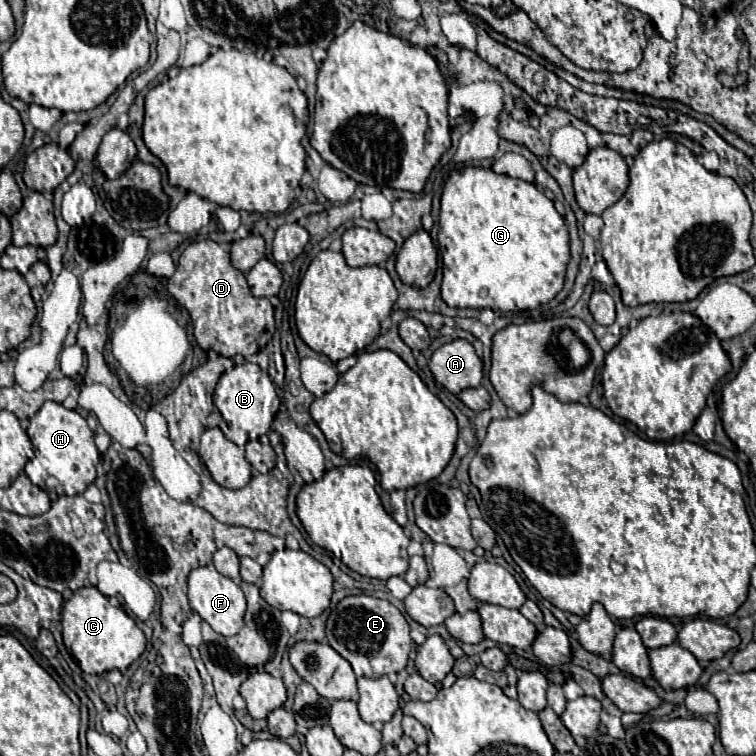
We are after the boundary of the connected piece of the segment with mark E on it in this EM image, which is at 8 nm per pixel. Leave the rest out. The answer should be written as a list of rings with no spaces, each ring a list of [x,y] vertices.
[[[347,596],[327,618],[327,642],[341,654],[357,676],[379,678],[389,672],[401,672],[411,652],[409,624],[405,616],[387,600],[373,596]]]

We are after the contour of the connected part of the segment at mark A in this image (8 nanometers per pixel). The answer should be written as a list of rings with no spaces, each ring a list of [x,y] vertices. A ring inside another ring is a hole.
[[[453,340],[437,348],[429,360],[429,370],[453,394],[469,386],[477,388],[483,378],[483,362],[467,340]]]

